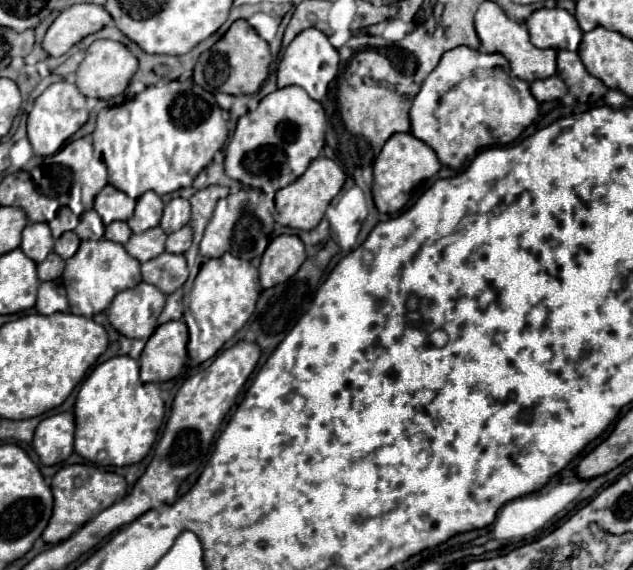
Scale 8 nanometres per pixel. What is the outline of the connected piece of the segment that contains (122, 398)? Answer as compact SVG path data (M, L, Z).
M127 355L111 357L97 365L83 381L75 401L75 451L103 467L139 463L157 439L165 405L155 383L141 383L139 363Z

